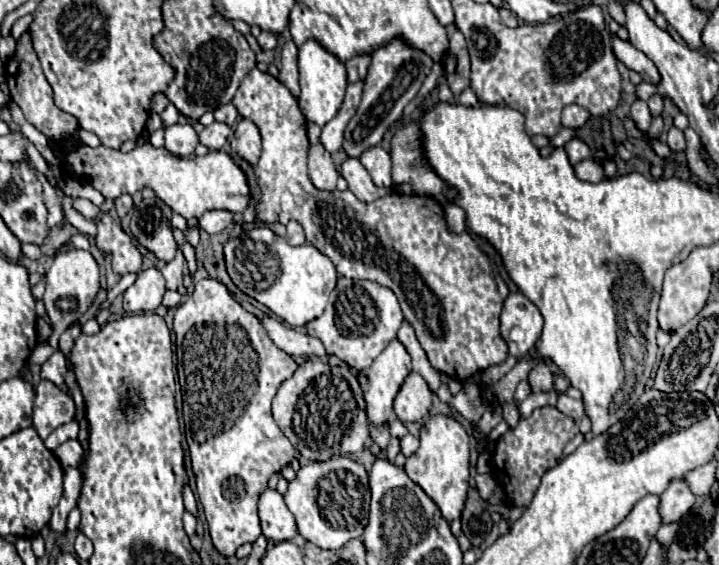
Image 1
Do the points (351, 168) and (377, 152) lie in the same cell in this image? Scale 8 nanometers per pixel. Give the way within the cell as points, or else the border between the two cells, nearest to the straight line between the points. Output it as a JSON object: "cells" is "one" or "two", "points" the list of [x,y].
{"cells":"two","points":[[360,158],[360,163],[362,163],[364,169],[370,174],[372,181],[378,187],[394,186]]}

